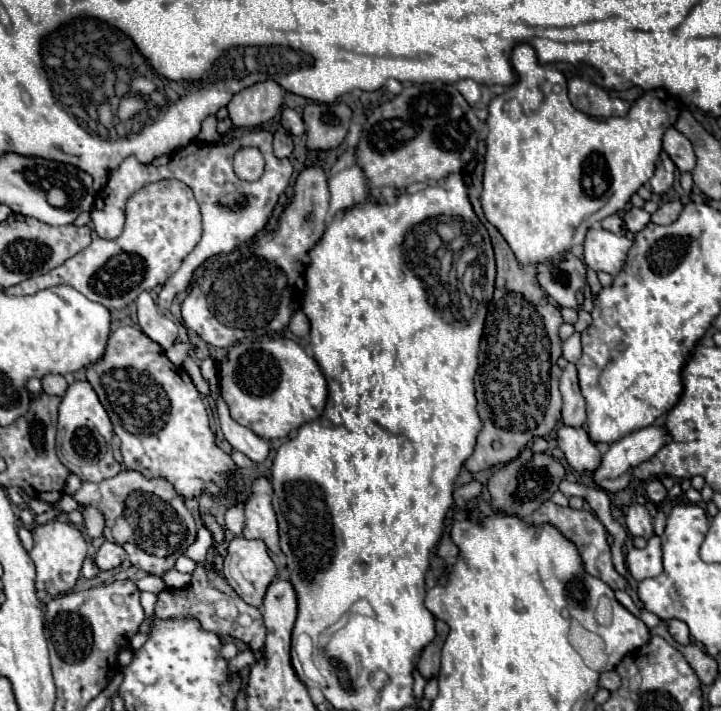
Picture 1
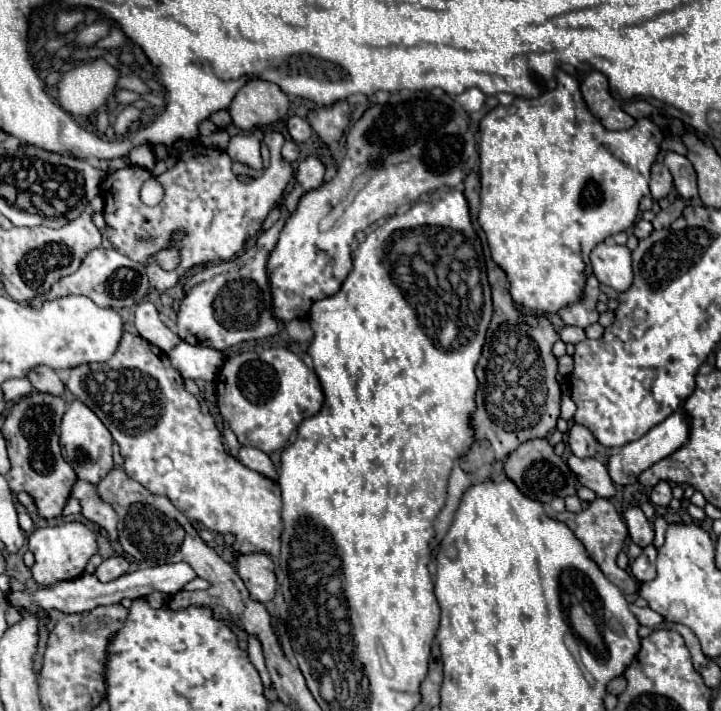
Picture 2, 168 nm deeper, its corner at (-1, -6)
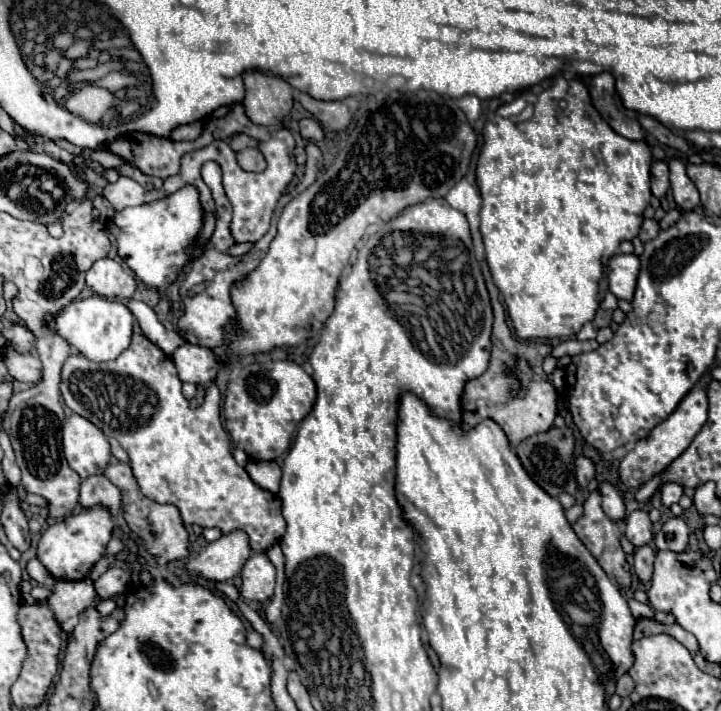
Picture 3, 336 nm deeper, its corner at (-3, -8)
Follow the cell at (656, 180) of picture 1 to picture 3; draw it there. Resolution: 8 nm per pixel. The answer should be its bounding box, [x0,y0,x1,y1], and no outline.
[651,161,669,197]

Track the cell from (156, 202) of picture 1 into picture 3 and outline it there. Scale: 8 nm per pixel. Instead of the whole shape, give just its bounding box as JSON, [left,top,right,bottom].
[87,257,137,299]

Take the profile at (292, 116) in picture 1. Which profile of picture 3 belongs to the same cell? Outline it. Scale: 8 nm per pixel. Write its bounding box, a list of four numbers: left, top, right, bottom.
[299,119,325,141]

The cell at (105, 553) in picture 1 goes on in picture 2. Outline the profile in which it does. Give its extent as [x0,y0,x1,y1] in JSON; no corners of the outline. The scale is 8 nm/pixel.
[95,557,129,581]

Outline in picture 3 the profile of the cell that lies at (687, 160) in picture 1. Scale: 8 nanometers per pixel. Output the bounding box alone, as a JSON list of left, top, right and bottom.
[669,159,699,211]

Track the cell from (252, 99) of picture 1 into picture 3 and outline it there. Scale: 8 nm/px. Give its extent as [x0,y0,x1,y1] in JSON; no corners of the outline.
[243,71,293,125]

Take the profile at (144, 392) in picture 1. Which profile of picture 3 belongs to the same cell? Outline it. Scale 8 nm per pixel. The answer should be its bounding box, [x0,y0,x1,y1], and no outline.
[59,333,285,551]

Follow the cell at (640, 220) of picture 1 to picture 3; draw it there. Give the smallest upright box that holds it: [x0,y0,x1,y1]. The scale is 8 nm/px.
[639,219,659,243]

